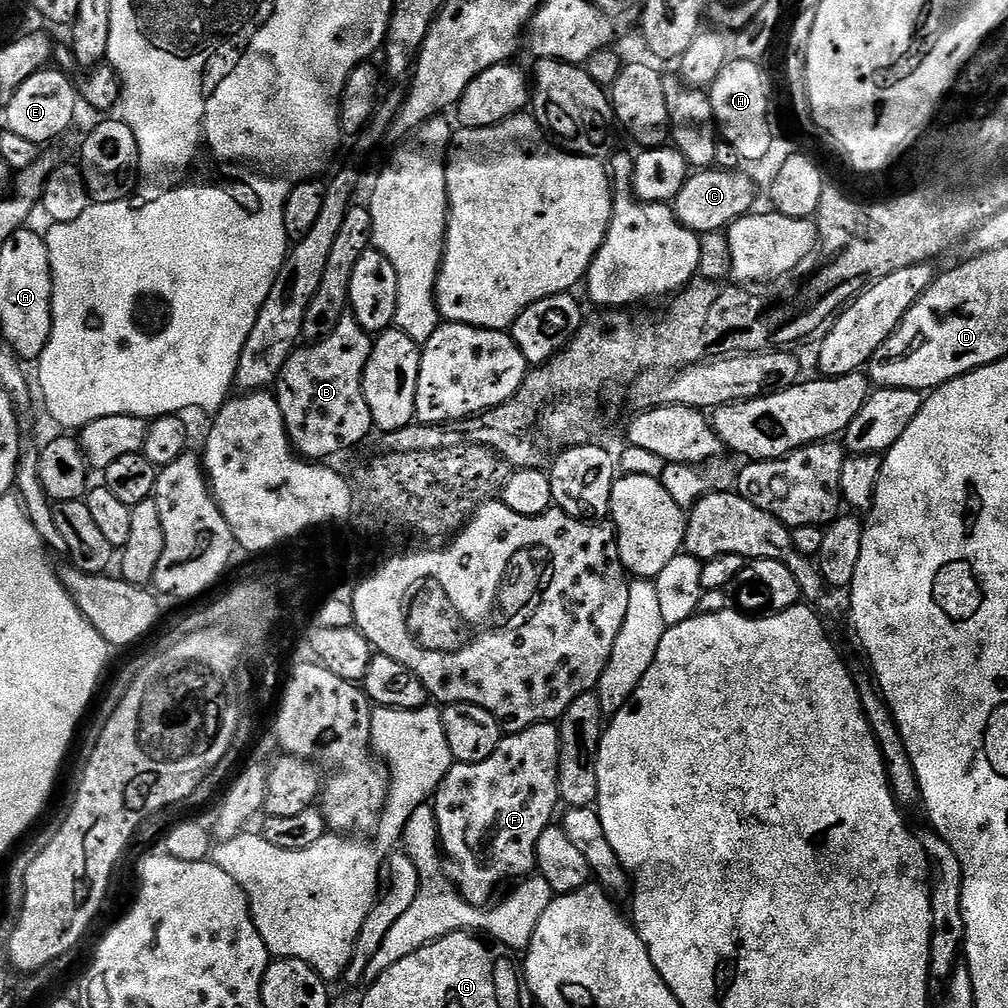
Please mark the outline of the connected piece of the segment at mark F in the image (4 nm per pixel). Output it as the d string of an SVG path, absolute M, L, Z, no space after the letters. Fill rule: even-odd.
M552 722L535 724L521 732L505 735L494 754L490 754L490 758L482 762L453 763L446 778L442 778L442 782L436 787L434 807L440 847L451 867L452 864L456 867L454 883L460 889L460 895L470 903L477 906L487 905L493 899L491 896L495 894L499 884L504 884L507 880L516 882L536 872L536 843L553 823L552 815L560 804L559 753L559 727Z

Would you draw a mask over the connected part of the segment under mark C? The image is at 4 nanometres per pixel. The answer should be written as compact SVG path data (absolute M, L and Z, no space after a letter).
M720 166L707 170L696 170L678 190L674 201L674 211L678 222L682 222L691 232L703 234L727 229L738 218L749 215L756 204L756 184L744 172L723 172Z

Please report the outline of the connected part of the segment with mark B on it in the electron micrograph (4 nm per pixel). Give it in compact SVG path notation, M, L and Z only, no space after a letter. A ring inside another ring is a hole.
M346 314L326 339L297 347L286 362L274 385L274 395L282 410L288 441L299 455L324 462L327 456L336 456L368 440L374 425L364 397L364 367L372 342L373 337L351 314Z

